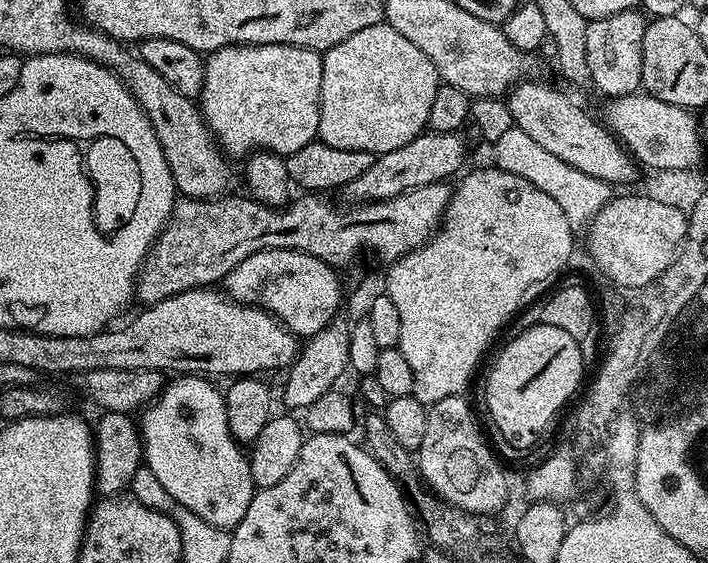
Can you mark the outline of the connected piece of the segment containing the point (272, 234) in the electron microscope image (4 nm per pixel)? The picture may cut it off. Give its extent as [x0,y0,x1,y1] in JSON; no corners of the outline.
[135,182,453,306]

